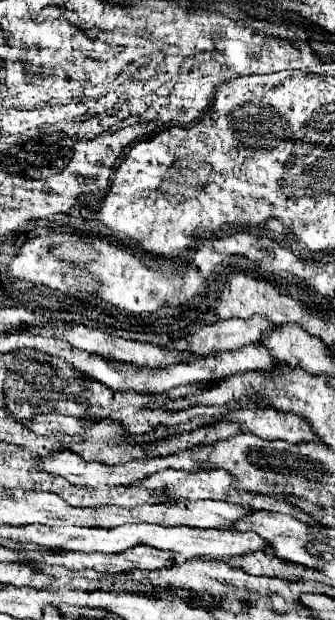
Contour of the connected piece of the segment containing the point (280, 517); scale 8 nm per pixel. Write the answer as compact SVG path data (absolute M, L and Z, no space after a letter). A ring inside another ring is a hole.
M261 510L251 516L243 516L243 520L235 524L235 530L239 532L251 530L259 534L263 540L267 540L273 556L283 562L299 564L313 570L319 568L319 558L315 558L305 550L305 544L309 542L307 532L311 530L311 526L299 522L289 514Z

